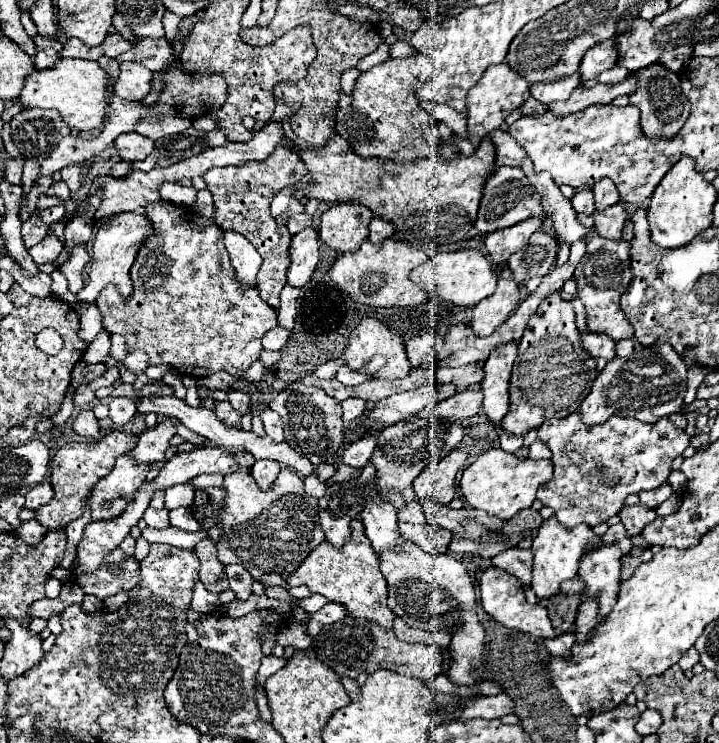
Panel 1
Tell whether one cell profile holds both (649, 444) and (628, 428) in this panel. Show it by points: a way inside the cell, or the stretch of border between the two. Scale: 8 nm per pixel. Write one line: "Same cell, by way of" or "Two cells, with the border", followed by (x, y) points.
Same cell, by way of (640, 428)

